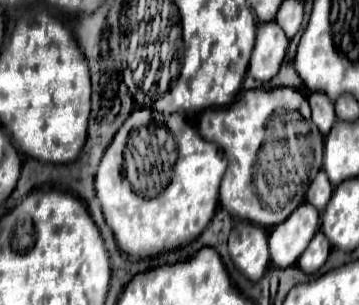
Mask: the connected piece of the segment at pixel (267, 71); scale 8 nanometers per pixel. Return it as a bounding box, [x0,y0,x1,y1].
[249,23,289,81]

